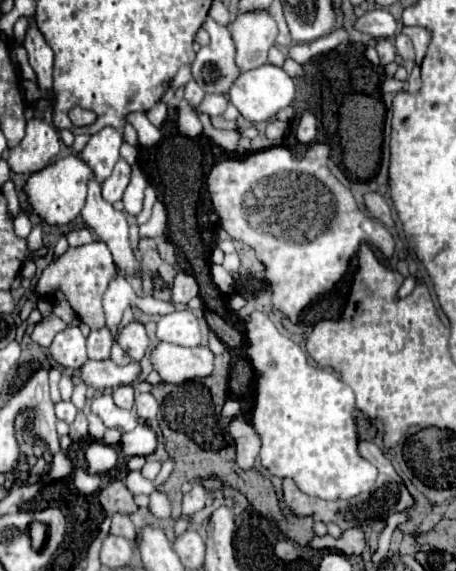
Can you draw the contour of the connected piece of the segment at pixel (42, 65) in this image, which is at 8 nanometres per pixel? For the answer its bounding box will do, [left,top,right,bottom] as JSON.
[23,20,53,92]

